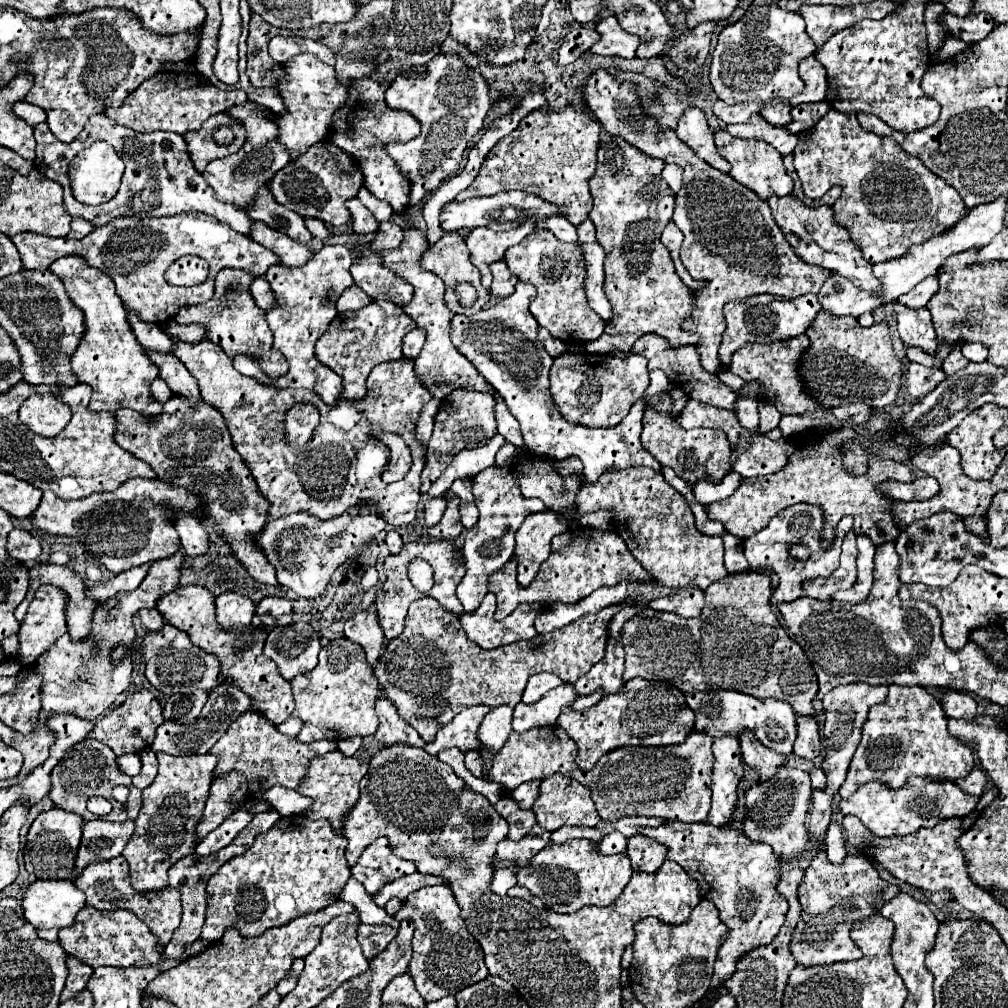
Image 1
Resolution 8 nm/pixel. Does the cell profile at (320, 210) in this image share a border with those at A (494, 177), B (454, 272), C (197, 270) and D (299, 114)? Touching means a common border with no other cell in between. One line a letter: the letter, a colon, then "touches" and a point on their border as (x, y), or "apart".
A: apart
B: apart
C: apart
D: touches (307, 150)

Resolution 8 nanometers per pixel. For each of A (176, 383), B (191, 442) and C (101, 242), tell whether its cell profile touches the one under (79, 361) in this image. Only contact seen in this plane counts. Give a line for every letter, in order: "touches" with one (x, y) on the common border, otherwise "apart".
A: touches (152, 361)
B: touches (140, 413)
C: touches (97, 269)

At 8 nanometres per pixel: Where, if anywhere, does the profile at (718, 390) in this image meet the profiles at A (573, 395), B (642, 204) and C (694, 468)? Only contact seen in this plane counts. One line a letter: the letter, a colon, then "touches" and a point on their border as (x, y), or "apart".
A: touches (643, 357)
B: touches (663, 337)
C: touches (682, 390)

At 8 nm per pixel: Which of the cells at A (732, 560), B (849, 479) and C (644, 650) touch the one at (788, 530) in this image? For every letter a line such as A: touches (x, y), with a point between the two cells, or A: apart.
A: touches (744, 554)
B: touches (822, 522)
C: touches (771, 596)

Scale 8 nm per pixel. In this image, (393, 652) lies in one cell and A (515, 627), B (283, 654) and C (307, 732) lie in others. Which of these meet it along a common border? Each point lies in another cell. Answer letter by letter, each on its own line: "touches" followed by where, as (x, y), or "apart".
A: touches (493, 648)
B: apart
C: touches (377, 679)

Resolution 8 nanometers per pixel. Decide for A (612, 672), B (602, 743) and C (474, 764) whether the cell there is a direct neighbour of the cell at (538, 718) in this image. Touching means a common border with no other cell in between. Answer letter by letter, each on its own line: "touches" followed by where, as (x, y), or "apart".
A: touches (575, 689)
B: touches (560, 713)
C: apart

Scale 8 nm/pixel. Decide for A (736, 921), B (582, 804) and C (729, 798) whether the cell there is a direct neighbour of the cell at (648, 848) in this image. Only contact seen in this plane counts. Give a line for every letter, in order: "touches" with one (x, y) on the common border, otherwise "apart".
A: touches (656, 841)
B: apart
C: apart

